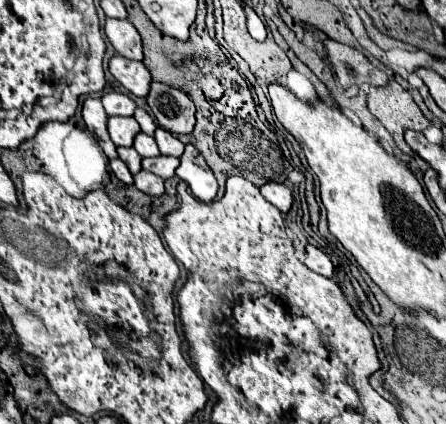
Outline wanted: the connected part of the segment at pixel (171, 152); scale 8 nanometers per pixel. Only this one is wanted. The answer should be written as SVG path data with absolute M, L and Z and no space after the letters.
M157 128L155 130L155 140L157 140L157 146L159 146L159 152L165 154L165 156L181 156L183 154L183 142L179 142L171 132L163 130L163 128Z

